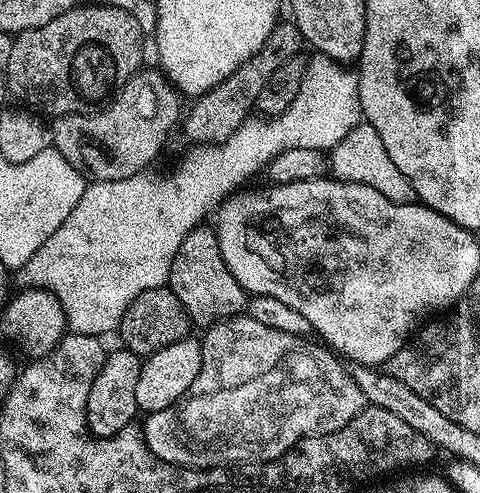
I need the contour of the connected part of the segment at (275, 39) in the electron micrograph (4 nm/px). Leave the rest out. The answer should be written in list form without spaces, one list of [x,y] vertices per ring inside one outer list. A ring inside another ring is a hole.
[[[280,20],[279,24],[273,27],[273,31],[269,31],[269,39],[265,39],[257,55],[241,63],[241,67],[237,67],[237,71],[233,71],[229,79],[225,79],[208,93],[194,98],[192,105],[195,106],[188,113],[186,110],[185,120],[182,122],[183,129],[188,137],[193,139],[192,142],[218,143],[227,139],[243,121],[252,116],[265,83],[269,83],[269,75],[273,75],[273,71],[277,71],[277,67],[281,67],[289,59],[300,56],[302,49],[299,48],[304,48],[304,45],[303,36],[294,20]],[[186,117],[187,122],[185,122]]]

